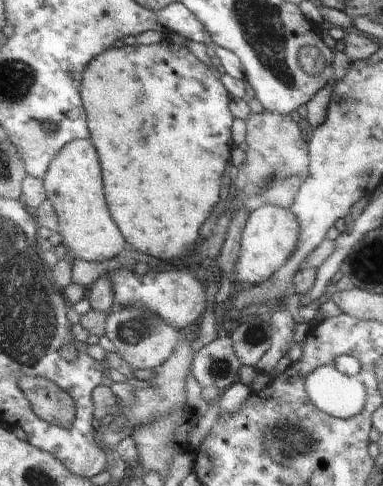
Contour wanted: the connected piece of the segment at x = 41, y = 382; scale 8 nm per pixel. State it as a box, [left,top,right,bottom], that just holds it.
[18,376,75,428]

